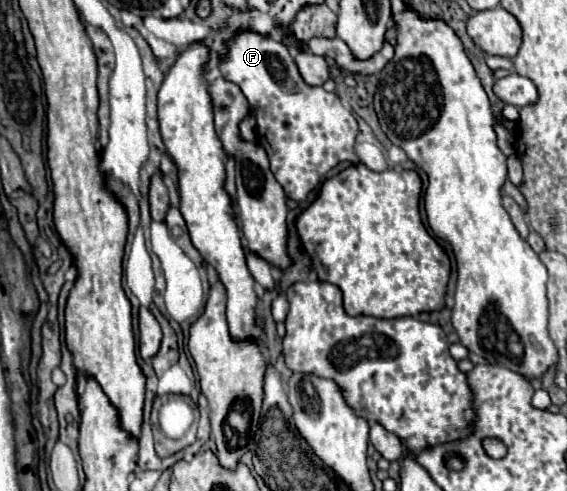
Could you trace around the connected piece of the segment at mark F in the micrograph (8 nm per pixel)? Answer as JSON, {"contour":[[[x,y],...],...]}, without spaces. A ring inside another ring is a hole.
{"contour":[[[238,28],[230,40],[224,40],[224,46],[226,54],[220,56],[220,72],[226,80],[238,84],[248,98],[256,118],[258,142],[266,148],[272,174],[284,188],[288,200],[306,200],[324,174],[338,162],[358,162],[354,154],[358,134],[356,118],[342,106],[334,92],[304,82],[282,42],[270,34]]]}

